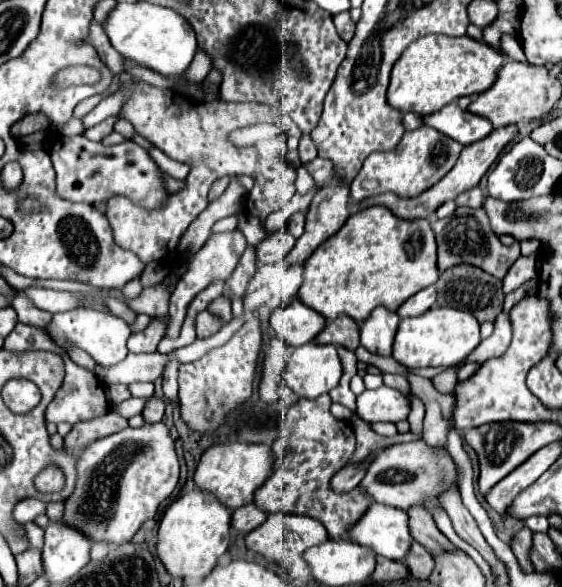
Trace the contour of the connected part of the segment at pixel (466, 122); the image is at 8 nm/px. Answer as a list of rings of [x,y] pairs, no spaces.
[[[456,102],[444,106],[434,114],[428,114],[424,118],[424,126],[430,126],[464,146],[486,138],[494,130],[492,122],[480,116],[474,116],[468,110],[462,110]]]

